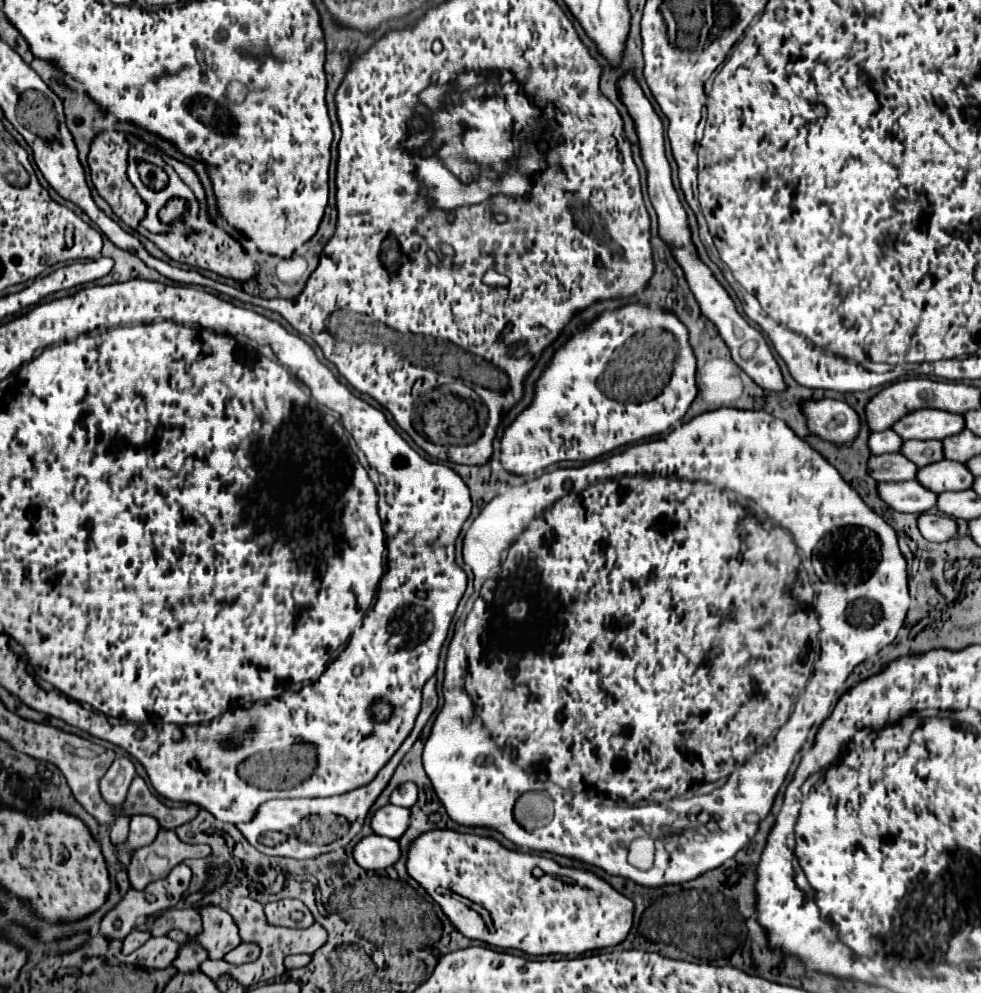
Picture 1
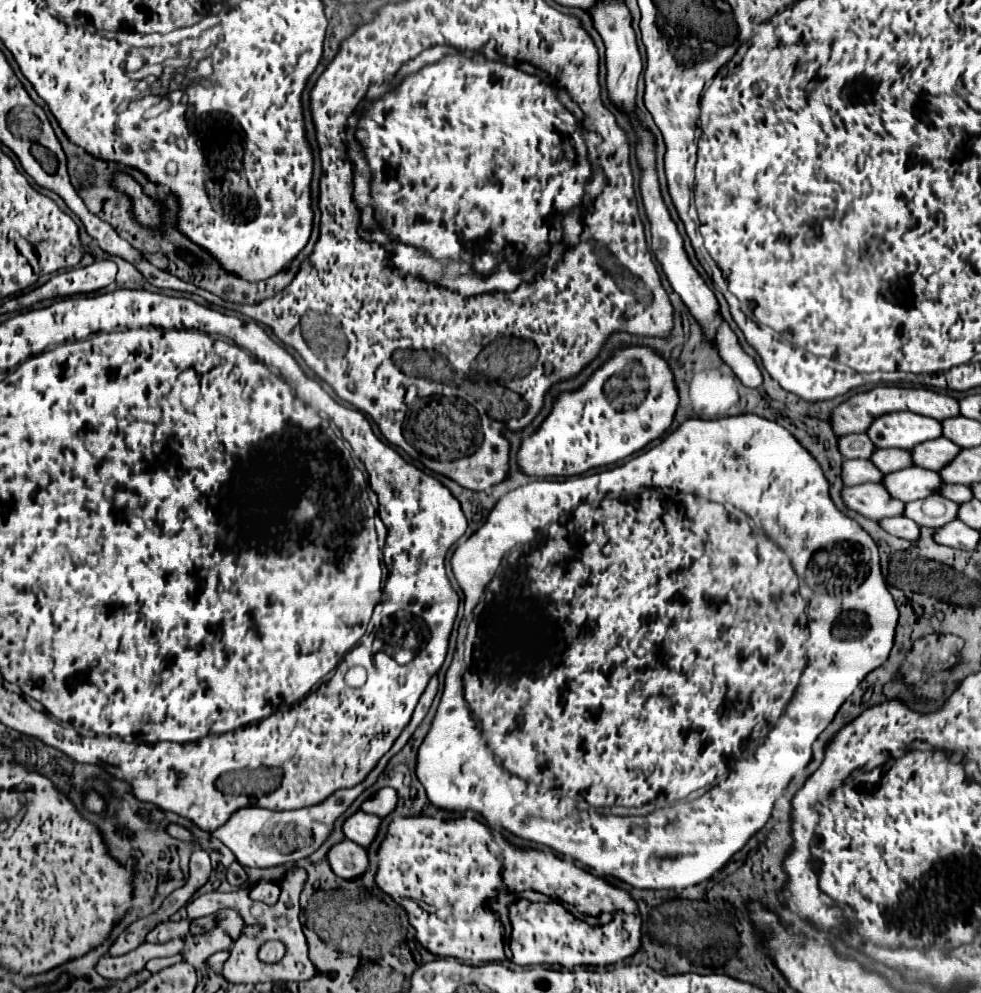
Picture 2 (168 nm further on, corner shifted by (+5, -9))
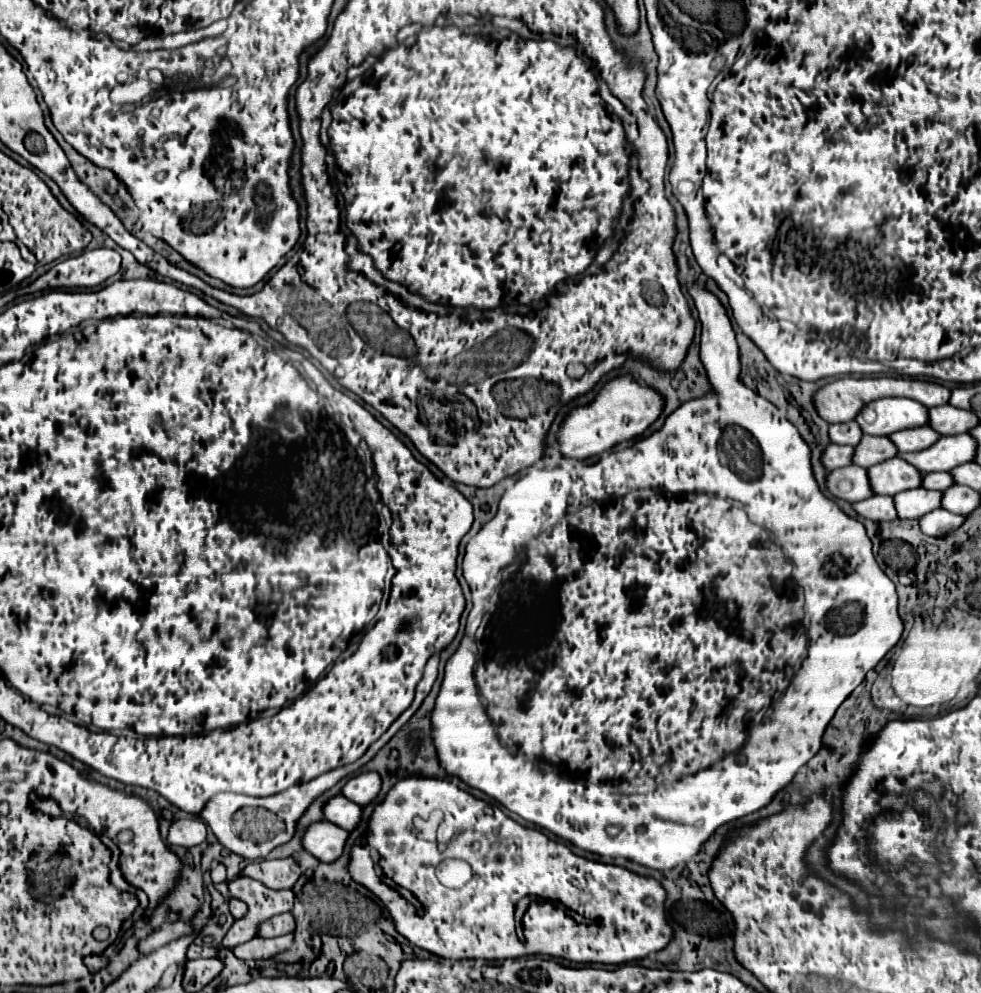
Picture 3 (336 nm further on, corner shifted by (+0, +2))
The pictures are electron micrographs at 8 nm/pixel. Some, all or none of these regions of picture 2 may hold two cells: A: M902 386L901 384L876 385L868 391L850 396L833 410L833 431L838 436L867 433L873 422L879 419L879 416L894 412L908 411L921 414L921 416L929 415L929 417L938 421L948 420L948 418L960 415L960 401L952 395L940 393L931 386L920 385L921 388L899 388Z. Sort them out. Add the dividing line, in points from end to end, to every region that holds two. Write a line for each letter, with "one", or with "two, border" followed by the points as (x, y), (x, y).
A: one

